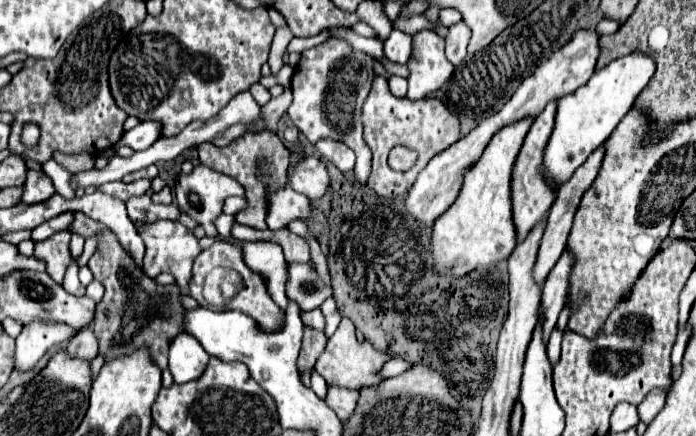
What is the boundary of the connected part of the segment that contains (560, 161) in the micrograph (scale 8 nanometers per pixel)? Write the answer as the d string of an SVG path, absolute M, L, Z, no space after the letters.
M634 52L612 60L608 66L598 70L584 86L576 92L558 100L554 132L546 144L542 158L542 170L554 180L554 184L564 184L570 180L574 170L584 164L584 160L614 132L618 122L628 114L636 96L648 84L654 74L652 58Z

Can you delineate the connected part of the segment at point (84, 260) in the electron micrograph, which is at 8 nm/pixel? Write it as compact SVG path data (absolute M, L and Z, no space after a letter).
M95 235L85 241L83 253L78 260L79 268L88 263L89 258L96 250L99 235Z

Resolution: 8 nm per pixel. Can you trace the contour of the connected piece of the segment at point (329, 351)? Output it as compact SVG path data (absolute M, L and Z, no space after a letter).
M342 318L338 330L334 332L334 336L328 338L326 350L316 362L316 370L326 378L328 384L338 384L344 388L360 388L360 386L372 386L380 382L378 370L380 366L388 360L390 356L384 352L378 352L372 348L372 344L366 342L358 342L356 340L356 328L350 322L350 318Z

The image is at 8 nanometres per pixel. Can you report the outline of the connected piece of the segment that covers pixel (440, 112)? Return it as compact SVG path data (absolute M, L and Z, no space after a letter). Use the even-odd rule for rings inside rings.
M376 76L372 82L372 90L362 106L362 122L364 122L364 140L374 156L367 186L379 196L402 196L414 184L418 172L428 164L428 160L460 138L458 116L454 116L440 100L436 100L434 96L428 96L426 100L396 98L392 96L388 80L384 76ZM394 146L406 146L418 152L418 160L410 170L394 172L388 166L388 152Z

